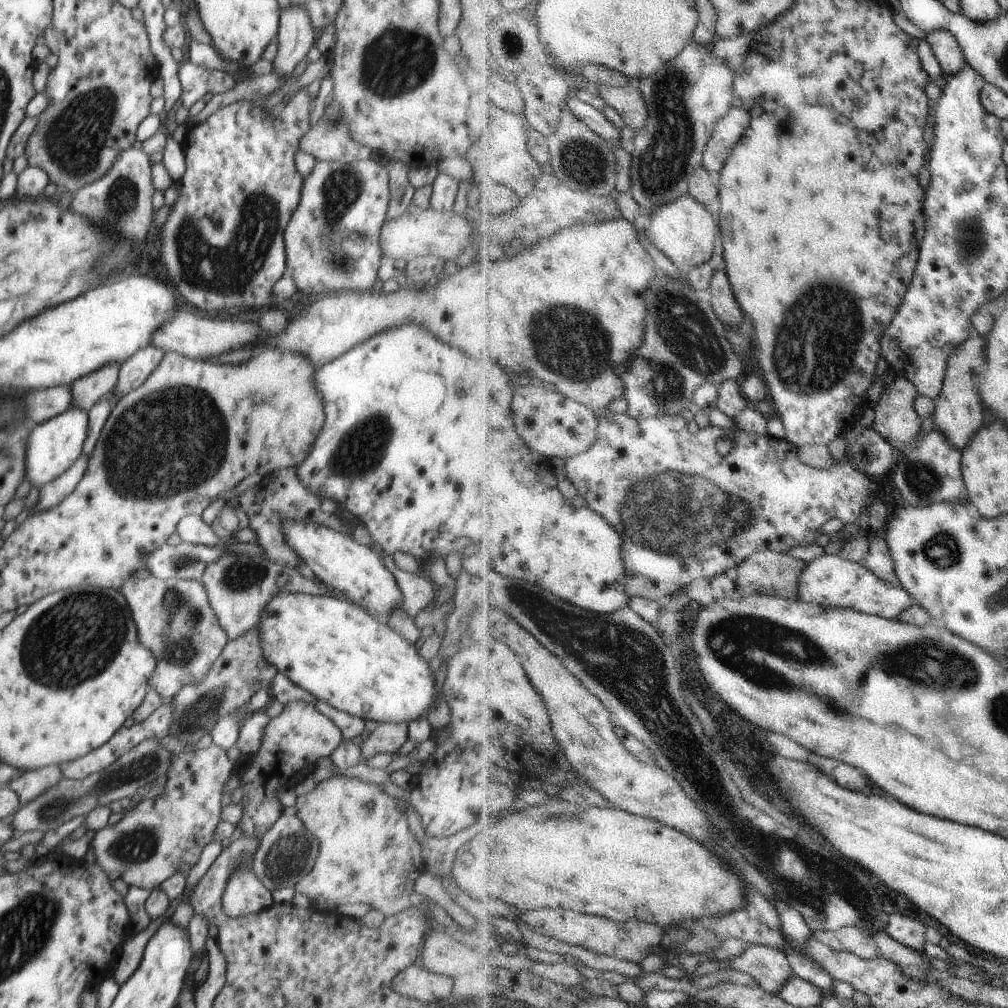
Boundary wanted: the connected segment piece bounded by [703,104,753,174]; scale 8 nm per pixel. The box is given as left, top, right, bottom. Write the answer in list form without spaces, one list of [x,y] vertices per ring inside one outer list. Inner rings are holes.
[[[734,105],[730,113],[719,123],[715,136],[705,153],[703,166],[714,174],[721,174],[734,150],[749,132],[753,122],[750,111]]]

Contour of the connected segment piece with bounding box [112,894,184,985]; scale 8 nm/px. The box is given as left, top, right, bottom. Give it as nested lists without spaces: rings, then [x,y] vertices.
[[[181,894],[178,898],[171,901],[168,910],[162,916],[156,919],[152,919],[150,925],[146,930],[138,932],[138,934],[132,934],[126,940],[126,942],[121,947],[120,958],[116,964],[114,970],[115,982],[119,985],[124,984],[132,974],[139,968],[141,964],[146,946],[148,942],[152,939],[152,936],[156,935],[156,932],[160,929],[160,926],[176,911],[177,907],[183,902],[184,894]]]

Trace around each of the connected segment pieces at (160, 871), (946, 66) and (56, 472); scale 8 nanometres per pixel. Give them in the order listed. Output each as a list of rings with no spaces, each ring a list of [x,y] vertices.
[[[212,742],[208,747],[200,747],[194,751],[183,751],[173,754],[173,762],[169,762],[166,794],[153,800],[139,800],[136,808],[126,812],[126,816],[117,824],[108,824],[96,831],[91,842],[91,849],[96,856],[97,864],[107,873],[108,882],[113,884],[116,879],[124,880],[129,886],[152,891],[159,888],[174,874],[187,876],[203,856],[204,848],[214,839],[218,824],[220,824],[223,806],[228,802],[223,796],[226,786],[233,772],[233,760],[221,747]]]
[[[936,30],[928,33],[925,40],[933,46],[936,59],[943,71],[942,76],[946,79],[959,74],[967,66],[961,45],[951,31]]]
[[[69,409],[51,420],[32,426],[27,443],[27,472],[25,477],[31,485],[44,487],[58,479],[82,455],[90,426],[88,412],[81,409]]]

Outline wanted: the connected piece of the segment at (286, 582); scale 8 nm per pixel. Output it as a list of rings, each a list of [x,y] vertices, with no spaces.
[[[241,553],[220,555],[201,577],[209,602],[229,640],[239,638],[259,626],[268,604],[280,594],[308,594],[344,598],[323,582],[314,582],[302,576],[296,568],[273,562],[264,555],[246,556]]]

